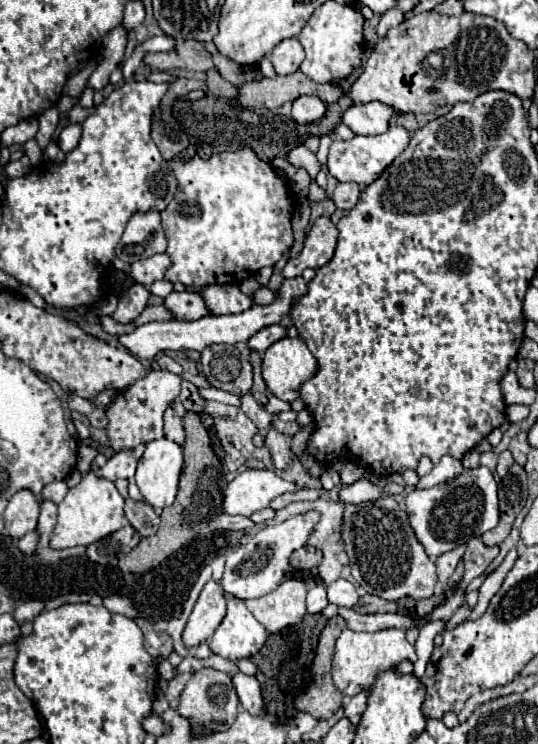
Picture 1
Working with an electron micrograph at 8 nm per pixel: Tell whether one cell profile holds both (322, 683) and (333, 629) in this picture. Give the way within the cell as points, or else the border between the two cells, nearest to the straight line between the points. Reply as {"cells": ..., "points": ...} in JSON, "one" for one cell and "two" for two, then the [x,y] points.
{"cells":"one","points":[[323,657]]}

